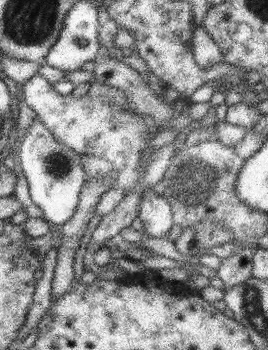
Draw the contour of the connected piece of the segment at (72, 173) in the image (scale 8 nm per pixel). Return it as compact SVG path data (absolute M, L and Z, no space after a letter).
M33 119L25 129L22 141L18 146L18 165L26 179L28 193L32 203L42 211L42 217L48 224L59 227L72 217L78 195L84 183L84 170L76 152L60 144L52 133L38 119Z

